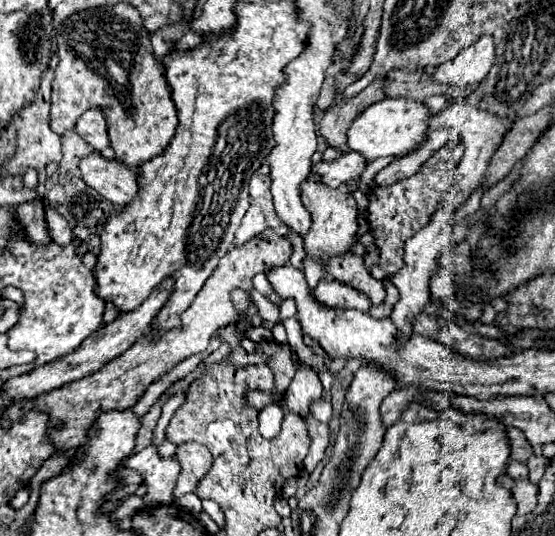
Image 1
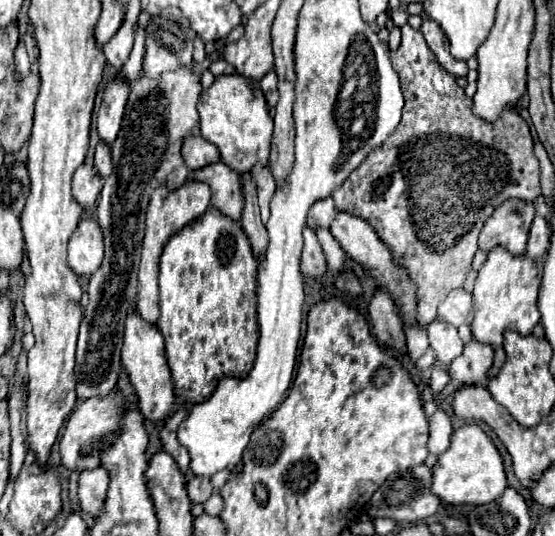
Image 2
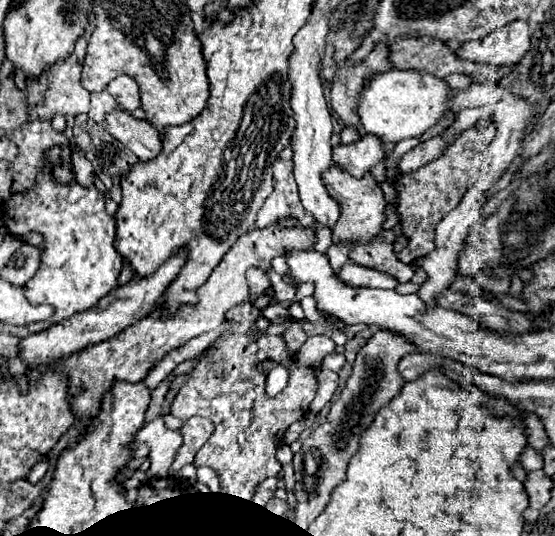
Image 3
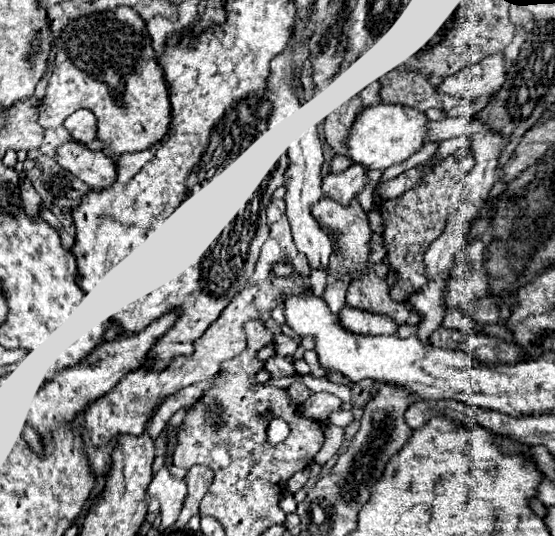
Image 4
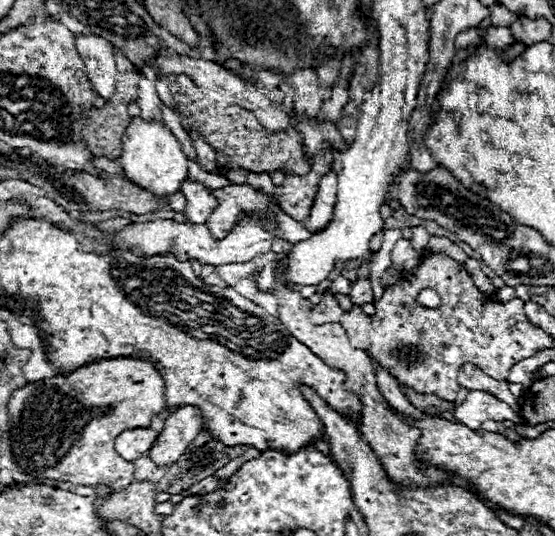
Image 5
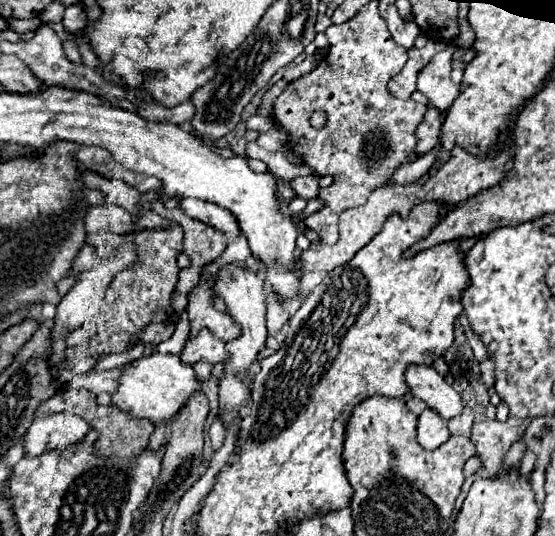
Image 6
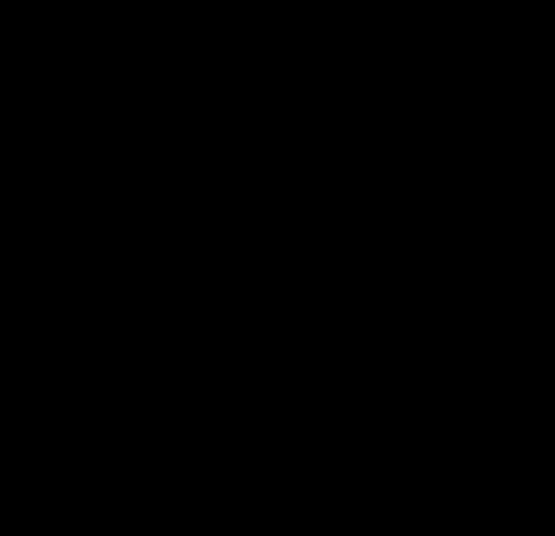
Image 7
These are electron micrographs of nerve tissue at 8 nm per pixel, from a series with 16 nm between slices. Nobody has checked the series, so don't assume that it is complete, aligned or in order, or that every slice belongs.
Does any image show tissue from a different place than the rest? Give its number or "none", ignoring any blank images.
2

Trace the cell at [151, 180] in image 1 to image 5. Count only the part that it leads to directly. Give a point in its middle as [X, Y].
[238, 363]

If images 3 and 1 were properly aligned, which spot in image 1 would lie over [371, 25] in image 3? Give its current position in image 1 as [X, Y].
[370, 60]

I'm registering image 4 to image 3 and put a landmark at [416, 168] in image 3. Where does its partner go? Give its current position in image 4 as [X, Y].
[400, 195]

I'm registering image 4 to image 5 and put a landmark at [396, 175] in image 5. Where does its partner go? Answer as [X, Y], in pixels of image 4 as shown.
[402, 392]

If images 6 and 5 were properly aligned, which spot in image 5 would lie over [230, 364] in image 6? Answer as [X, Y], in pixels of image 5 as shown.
[183, 230]

